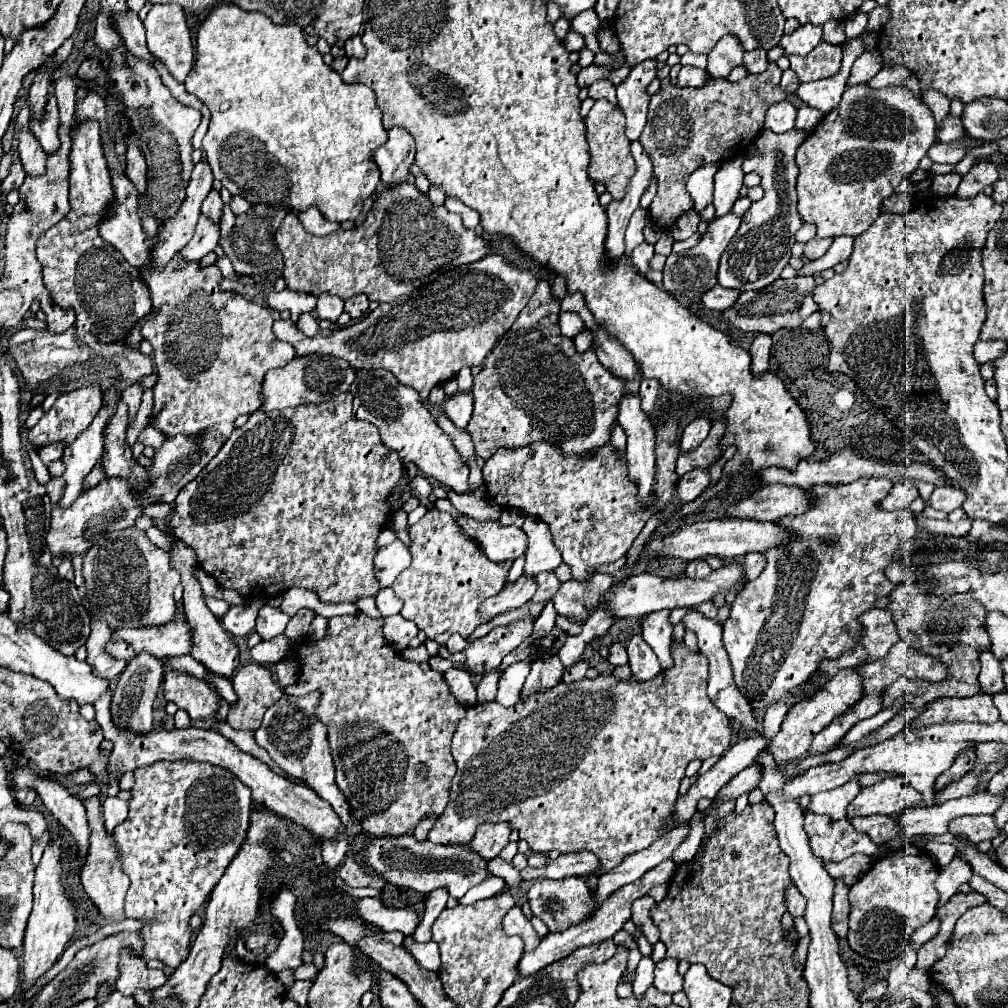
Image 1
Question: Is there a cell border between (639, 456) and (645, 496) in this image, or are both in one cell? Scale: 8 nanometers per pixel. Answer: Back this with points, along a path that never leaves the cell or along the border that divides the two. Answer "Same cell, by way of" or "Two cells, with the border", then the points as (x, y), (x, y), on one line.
Same cell, by way of (645, 476)

